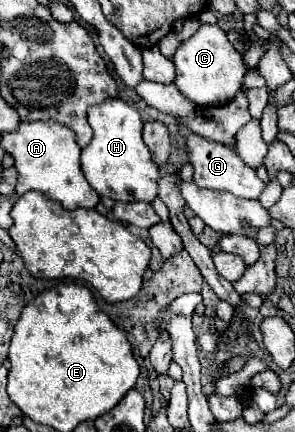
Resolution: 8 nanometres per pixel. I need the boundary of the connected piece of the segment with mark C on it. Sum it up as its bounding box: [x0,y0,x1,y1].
[173,24,247,106]

